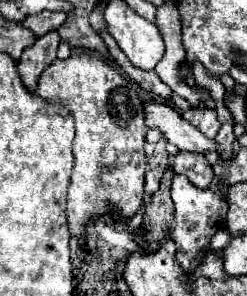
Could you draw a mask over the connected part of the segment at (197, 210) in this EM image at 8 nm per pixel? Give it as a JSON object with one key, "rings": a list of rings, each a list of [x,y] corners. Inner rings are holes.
{"rings":[[[174,176],[172,178],[172,200],[174,200],[174,228],[172,228],[172,240],[176,242],[176,260],[184,270],[192,268],[194,258],[198,256],[198,252],[202,248],[206,248],[210,244],[210,238],[224,228],[224,218],[228,212],[228,204],[226,200],[212,192],[212,190],[200,190],[196,186],[192,186],[192,182],[184,176]]]}

